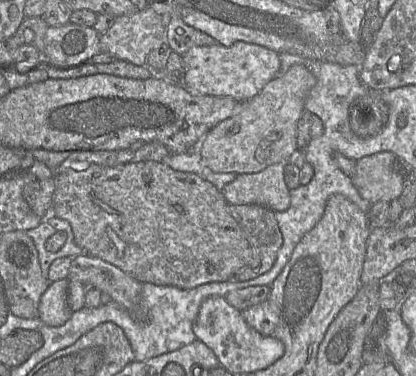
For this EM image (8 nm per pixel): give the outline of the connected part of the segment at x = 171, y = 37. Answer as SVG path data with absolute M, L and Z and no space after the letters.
M171 16L166 30L166 43L172 52L179 55L192 47L217 44L211 36L188 26L179 16Z

